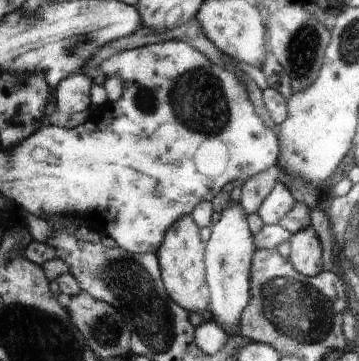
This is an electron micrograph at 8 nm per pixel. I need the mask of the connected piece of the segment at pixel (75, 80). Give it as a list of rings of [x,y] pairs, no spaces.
[[[79,71],[58,84],[56,105],[65,114],[80,113],[92,106],[92,76]]]

